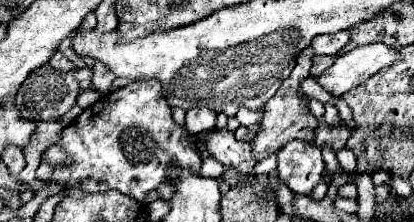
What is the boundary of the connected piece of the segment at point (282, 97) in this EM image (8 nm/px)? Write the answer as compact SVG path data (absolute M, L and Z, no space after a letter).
M307 47L305 51L301 51L301 55L297 57L297 65L295 69L291 71L289 79L285 79L279 87L279 91L275 93L275 97L271 97L265 105L265 111L263 111L263 117L259 121L259 131L255 135L255 139L251 141L253 143L253 157L255 159L265 159L269 157L271 153L277 153L279 145L285 145L287 141L291 139L301 139L301 141L307 141L307 143L313 143L313 131L317 127L317 119L309 115L309 108L307 103L303 103L297 93L299 93L299 81L305 79L311 71L311 59L313 59L313 49Z

